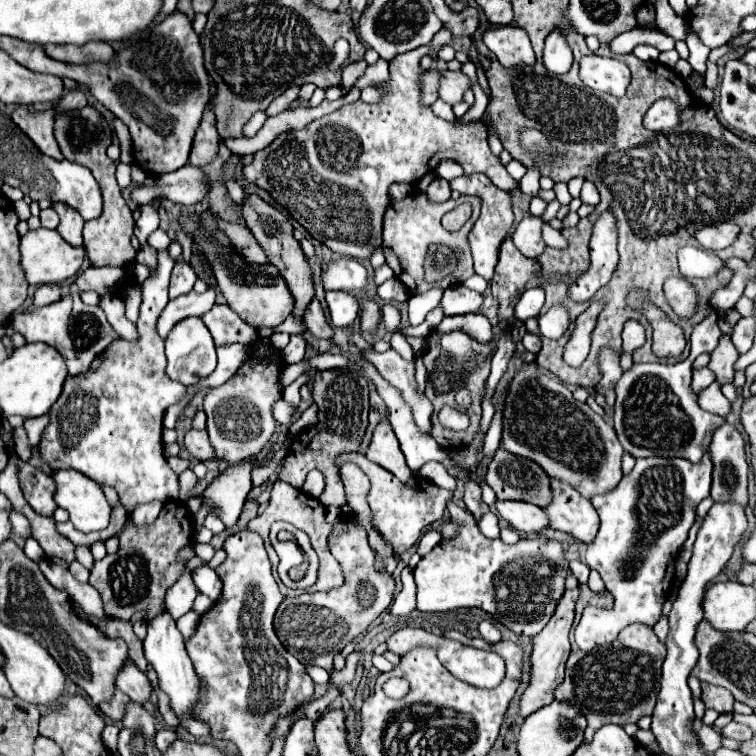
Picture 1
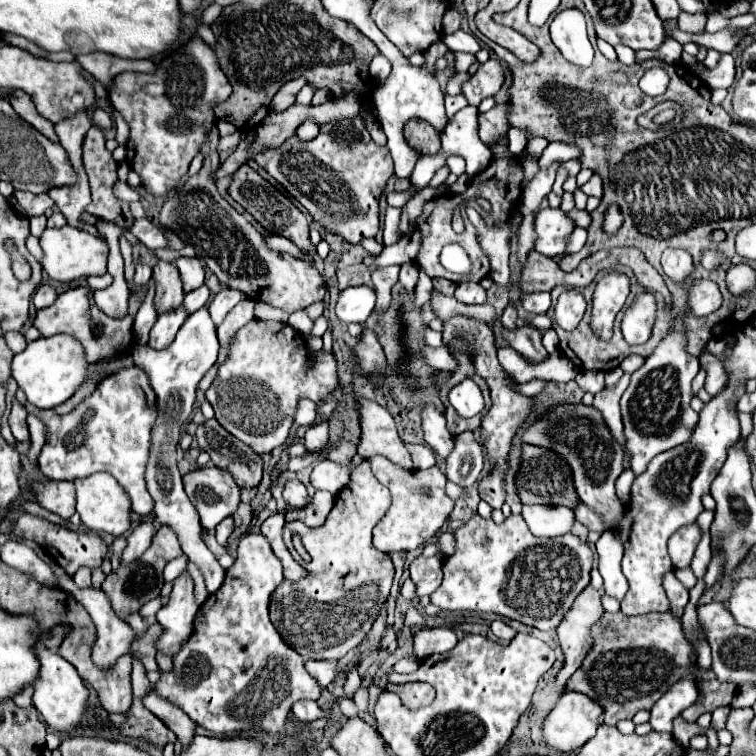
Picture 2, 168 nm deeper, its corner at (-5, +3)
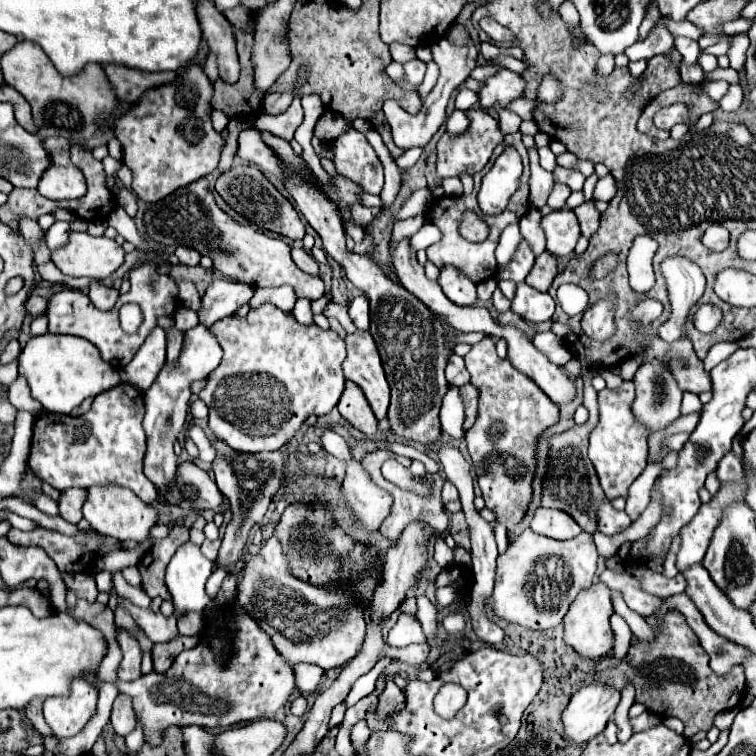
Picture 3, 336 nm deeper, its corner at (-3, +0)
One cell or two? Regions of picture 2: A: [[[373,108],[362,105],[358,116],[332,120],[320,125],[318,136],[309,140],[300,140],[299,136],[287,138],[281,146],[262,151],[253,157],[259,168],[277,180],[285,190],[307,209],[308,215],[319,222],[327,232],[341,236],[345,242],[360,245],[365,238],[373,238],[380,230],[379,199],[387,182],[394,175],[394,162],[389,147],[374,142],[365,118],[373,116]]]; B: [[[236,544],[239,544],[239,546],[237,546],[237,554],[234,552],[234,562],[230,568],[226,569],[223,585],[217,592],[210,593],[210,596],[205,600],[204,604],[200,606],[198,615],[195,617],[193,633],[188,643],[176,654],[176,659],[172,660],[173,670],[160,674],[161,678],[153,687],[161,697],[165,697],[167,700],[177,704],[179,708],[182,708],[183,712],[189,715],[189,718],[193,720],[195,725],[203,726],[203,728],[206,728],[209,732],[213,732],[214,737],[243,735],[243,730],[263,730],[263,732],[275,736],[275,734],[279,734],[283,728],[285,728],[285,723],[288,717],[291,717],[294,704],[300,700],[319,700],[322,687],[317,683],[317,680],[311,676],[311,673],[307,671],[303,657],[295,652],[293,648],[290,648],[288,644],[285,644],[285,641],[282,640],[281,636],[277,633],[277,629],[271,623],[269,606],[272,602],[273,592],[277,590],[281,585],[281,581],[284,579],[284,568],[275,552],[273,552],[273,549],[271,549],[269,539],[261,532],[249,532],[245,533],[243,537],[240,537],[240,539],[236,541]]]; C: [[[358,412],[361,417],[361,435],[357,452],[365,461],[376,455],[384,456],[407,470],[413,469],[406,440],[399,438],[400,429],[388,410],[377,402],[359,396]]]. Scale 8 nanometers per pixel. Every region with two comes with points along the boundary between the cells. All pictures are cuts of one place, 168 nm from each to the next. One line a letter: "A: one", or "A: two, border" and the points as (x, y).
A: one
B: one
C: one

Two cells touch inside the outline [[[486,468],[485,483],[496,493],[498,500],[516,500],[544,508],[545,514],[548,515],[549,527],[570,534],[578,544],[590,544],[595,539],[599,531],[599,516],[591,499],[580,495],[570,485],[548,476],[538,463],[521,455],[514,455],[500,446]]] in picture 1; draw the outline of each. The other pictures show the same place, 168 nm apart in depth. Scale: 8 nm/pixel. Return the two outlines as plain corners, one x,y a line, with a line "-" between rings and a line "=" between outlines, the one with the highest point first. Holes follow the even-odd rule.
500,446
494,458
488,461
486,468
485,483
496,493
498,500
533,503
541,508
546,508
552,501
551,476
548,476
548,473
538,463
525,459
521,455
514,455
=
551,478
551,487
553,498
544,508
549,527
570,534
578,544
590,544
599,531
599,516
591,499
558,479

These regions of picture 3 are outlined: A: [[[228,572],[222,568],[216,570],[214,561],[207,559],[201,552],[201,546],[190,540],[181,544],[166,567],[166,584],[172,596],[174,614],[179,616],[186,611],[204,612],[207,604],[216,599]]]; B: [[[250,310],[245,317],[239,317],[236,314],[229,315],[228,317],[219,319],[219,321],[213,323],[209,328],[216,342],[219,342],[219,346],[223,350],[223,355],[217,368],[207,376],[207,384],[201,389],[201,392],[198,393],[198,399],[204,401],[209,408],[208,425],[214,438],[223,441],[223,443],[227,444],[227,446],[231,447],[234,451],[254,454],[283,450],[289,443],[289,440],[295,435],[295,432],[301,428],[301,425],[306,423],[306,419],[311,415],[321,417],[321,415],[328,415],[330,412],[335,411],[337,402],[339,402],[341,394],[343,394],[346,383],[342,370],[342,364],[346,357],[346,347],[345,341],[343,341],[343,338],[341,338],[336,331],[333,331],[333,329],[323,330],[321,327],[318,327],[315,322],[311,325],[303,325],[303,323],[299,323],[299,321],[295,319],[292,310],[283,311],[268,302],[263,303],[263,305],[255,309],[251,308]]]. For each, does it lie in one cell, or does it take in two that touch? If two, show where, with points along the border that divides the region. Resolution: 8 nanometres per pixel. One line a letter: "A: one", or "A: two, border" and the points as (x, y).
A: two, border (214, 568), (205, 583), (205, 590), (211, 600)
B: one

